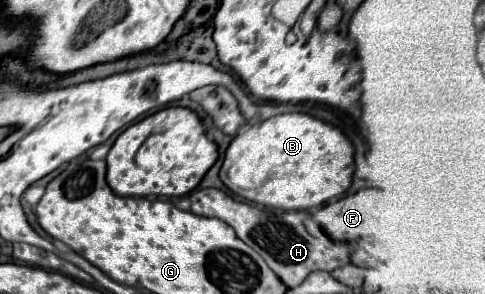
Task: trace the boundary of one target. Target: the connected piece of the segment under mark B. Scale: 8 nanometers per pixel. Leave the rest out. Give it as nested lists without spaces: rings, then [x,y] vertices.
[[[291,112],[273,116],[269,120],[263,120],[261,124],[253,124],[243,134],[239,132],[225,152],[219,178],[233,194],[249,202],[277,210],[309,210],[343,196],[353,182],[353,172],[355,148],[341,128],[309,114]]]

